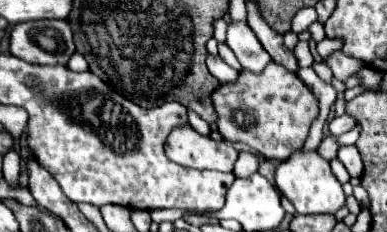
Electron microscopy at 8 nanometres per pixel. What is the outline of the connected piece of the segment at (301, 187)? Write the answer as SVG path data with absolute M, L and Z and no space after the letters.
M299 148L293 152L293 156L279 162L279 166L275 168L275 184L281 190L281 194L291 200L297 214L337 212L345 204L345 192L339 180L333 176L329 162L321 158L317 150L305 152L303 148Z

